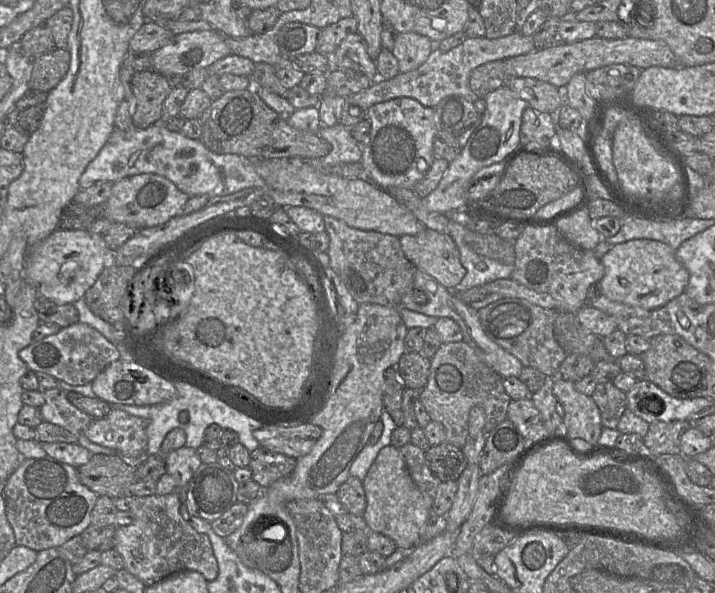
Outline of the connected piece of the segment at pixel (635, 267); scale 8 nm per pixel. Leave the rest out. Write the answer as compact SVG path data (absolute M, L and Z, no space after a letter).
M634 239L614 245L601 259L605 269L600 281L601 294L609 300L654 310L685 292L688 270L677 260L668 244L649 239Z

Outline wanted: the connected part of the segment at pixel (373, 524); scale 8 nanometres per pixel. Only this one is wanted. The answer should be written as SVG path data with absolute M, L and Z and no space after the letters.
M391 444L383 447L362 483L366 495L363 518L369 529L389 537L398 548L412 549L420 544L430 509L412 480L399 449Z

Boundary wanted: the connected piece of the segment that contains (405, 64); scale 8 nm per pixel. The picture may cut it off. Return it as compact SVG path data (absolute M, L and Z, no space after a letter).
M414 32L398 33L392 49L401 73L417 69L431 53L432 41Z

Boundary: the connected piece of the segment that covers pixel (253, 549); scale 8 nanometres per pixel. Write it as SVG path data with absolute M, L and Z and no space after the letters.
M286 528L286 538L276 543L261 537L256 539L250 535L242 537L246 554L257 564L257 570L265 572L265 569L282 571L285 569L292 556L292 545Z

